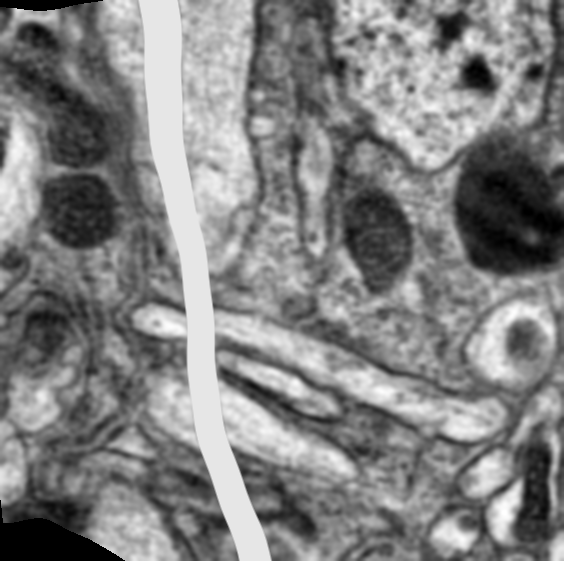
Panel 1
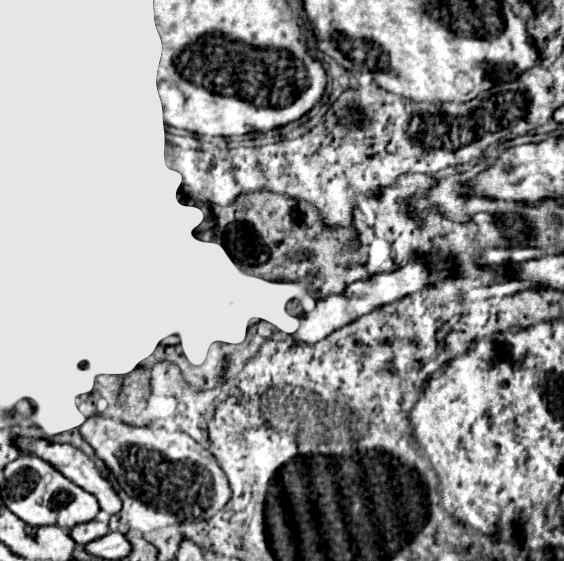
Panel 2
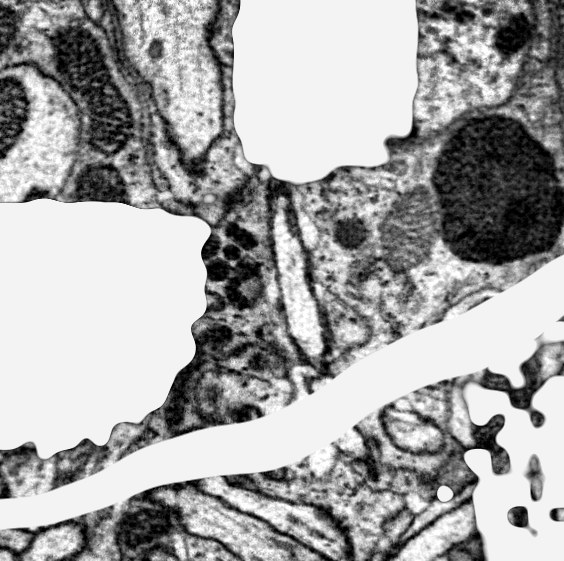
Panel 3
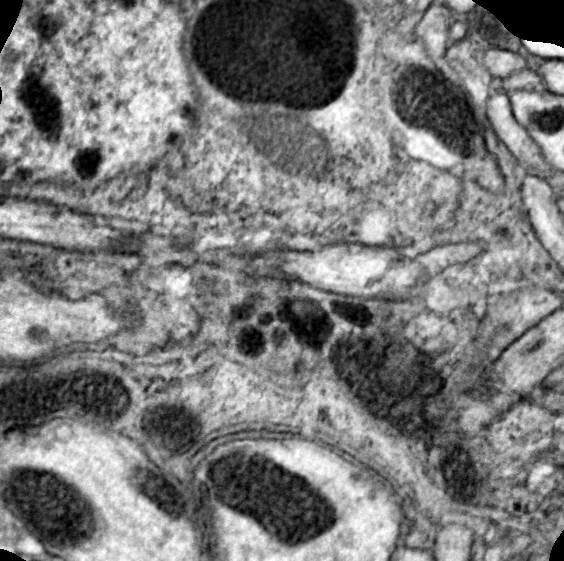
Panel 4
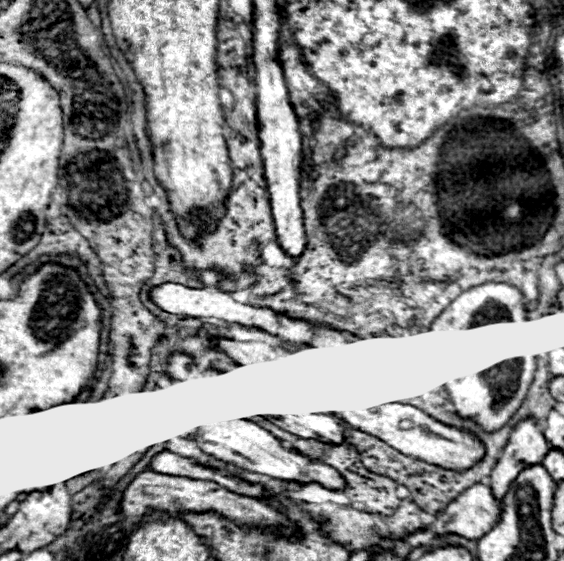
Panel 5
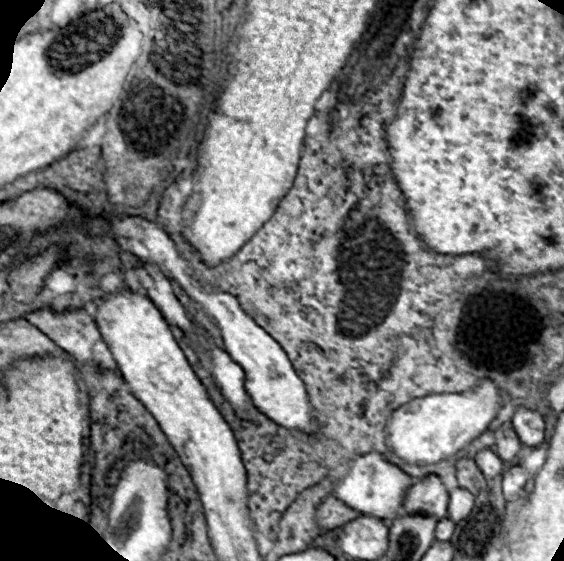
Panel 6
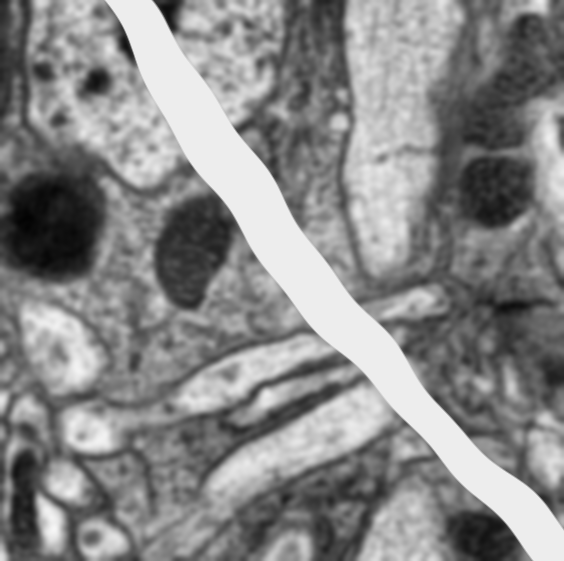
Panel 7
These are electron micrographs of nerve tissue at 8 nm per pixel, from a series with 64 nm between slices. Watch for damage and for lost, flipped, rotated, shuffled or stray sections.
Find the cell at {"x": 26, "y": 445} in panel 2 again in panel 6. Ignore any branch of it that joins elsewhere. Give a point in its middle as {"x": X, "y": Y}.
{"x": 431, "y": 495}

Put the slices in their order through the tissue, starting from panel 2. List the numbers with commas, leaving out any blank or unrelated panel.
2, 4, 3, 5, 1, 7, 6

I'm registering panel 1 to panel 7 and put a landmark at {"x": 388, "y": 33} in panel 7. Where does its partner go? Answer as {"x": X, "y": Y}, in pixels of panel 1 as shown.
{"x": 205, "y": 30}

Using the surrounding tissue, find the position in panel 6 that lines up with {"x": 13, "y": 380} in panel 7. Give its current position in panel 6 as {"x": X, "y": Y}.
{"x": 456, "y": 482}

